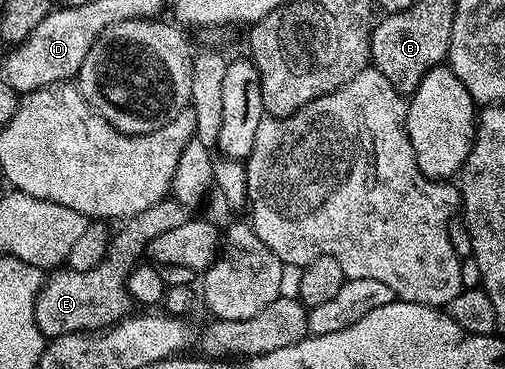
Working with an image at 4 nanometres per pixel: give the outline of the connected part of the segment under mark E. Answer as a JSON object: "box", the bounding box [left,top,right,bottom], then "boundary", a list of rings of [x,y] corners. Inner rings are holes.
{"box":[34,200,189,339],"boundary":[[[171,200],[150,204],[146,212],[138,212],[123,223],[120,231],[111,235],[108,254],[97,266],[86,271],[56,268],[43,279],[36,297],[34,316],[45,339],[63,334],[87,334],[93,330],[107,330],[133,313],[134,301],[127,288],[128,274],[145,257],[148,242],[170,228],[187,222],[189,207]]]}

